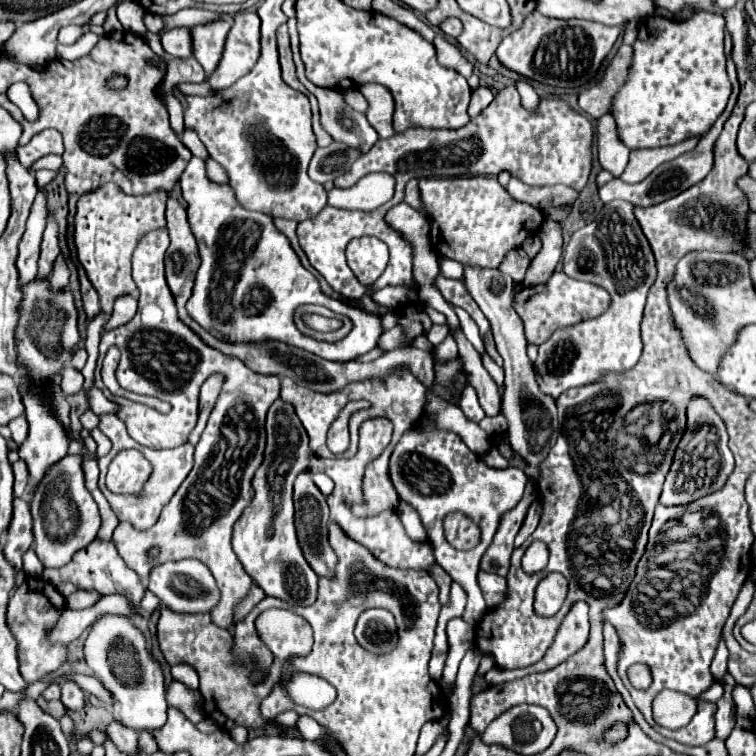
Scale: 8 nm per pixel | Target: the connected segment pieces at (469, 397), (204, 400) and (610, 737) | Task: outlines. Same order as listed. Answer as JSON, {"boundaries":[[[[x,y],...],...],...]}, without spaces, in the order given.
{"boundaries":[[[[467,384],[465,390],[463,390],[463,394],[461,394],[461,408],[463,408],[465,416],[467,416],[469,420],[473,420],[473,422],[479,422],[479,420],[485,416],[483,408],[481,408],[481,404],[479,404],[477,392],[475,392],[475,388],[473,388],[471,384]]],[[[221,374],[211,375],[201,386],[199,394],[199,412],[197,418],[197,426],[193,428],[191,436],[189,436],[189,442],[191,444],[197,444],[205,424],[207,424],[207,418],[213,410],[213,404],[217,400],[218,395],[221,392],[222,385],[225,381],[225,378]]],[[[615,722],[611,728],[607,728],[607,730],[603,732],[603,740],[609,742],[609,744],[617,744],[617,742],[625,740],[627,734],[629,734],[629,732],[627,732],[627,724]]]]}

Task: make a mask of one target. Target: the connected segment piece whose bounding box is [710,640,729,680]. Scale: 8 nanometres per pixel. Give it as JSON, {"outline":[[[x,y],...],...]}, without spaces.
{"outline":[[[723,640],[719,642],[719,648],[717,648],[717,654],[715,654],[715,658],[713,658],[713,662],[710,665],[711,674],[713,674],[713,678],[715,680],[721,680],[723,678],[723,674],[727,672],[727,648],[725,648],[725,644],[723,644]]]}

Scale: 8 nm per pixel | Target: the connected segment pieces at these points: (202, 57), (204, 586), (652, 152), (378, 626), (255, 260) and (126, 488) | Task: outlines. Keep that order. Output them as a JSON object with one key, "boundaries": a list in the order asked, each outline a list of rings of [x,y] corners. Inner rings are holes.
{"boundaries":[[[[213,20],[207,24],[191,26],[191,40],[193,40],[193,58],[203,66],[207,76],[215,70],[221,54],[225,36],[231,28],[229,20]]],[[[179,560],[155,566],[149,574],[147,590],[153,592],[161,600],[161,604],[175,612],[209,612],[219,600],[215,578],[199,560]]],[[[693,136],[691,140],[685,140],[683,144],[675,144],[675,146],[649,148],[649,150],[633,150],[627,168],[625,168],[625,172],[619,178],[623,182],[627,182],[627,184],[637,184],[643,178],[647,178],[663,162],[669,162],[669,160],[673,160],[673,158],[689,152],[697,144],[697,140],[699,138]]],[[[383,608],[365,610],[355,626],[355,638],[361,646],[371,646],[377,654],[391,652],[397,644],[397,626],[393,614]]],[[[193,156],[193,160],[187,164],[179,184],[181,184],[183,200],[189,204],[187,216],[189,216],[191,230],[199,242],[199,254],[201,254],[201,266],[197,270],[195,288],[193,288],[193,296],[187,302],[187,310],[203,328],[207,328],[213,336],[227,340],[227,342],[251,342],[251,340],[257,342],[263,338],[275,338],[275,340],[287,342],[291,346],[303,348],[307,352],[313,352],[327,360],[353,360],[353,358],[359,358],[359,356],[371,352],[377,346],[377,340],[383,334],[381,318],[375,314],[367,314],[351,304],[341,302],[341,300],[331,300],[329,296],[325,296],[319,290],[317,278],[301,266],[299,256],[293,252],[287,236],[283,236],[275,228],[273,218],[263,216],[259,212],[245,210],[235,200],[235,194],[227,184],[215,184],[215,182],[207,180],[205,162],[201,158]],[[299,304],[321,304],[329,310],[349,316],[353,320],[351,334],[347,338],[343,338],[339,344],[327,344],[327,342],[317,342],[317,340],[305,338],[293,324],[293,308],[297,308]]],[[[123,450],[109,464],[107,488],[111,492],[121,492],[121,494],[139,492],[139,488],[149,478],[149,474],[151,474],[151,466],[139,451]]]]}

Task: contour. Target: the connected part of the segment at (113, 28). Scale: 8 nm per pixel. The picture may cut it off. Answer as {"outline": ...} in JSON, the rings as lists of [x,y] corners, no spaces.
{"outline":[[[115,8],[107,10],[107,18],[103,22],[103,28],[105,28],[107,34],[123,30],[121,23],[117,20],[117,16],[115,16]]]}

